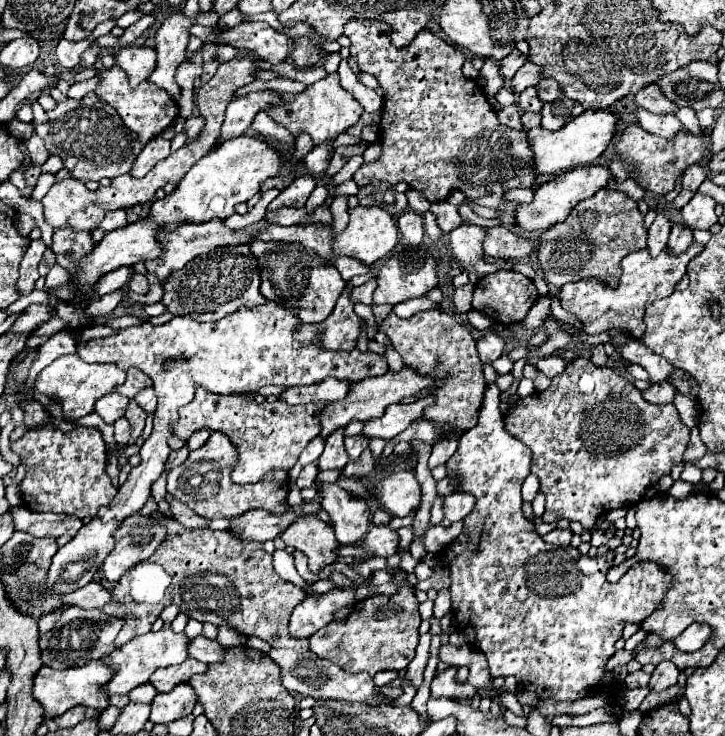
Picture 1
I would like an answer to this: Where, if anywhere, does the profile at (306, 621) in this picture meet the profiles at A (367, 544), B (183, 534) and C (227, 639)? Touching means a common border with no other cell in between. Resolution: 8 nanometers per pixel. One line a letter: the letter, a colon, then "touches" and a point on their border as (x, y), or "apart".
A: apart
B: touches (289, 619)
C: apart

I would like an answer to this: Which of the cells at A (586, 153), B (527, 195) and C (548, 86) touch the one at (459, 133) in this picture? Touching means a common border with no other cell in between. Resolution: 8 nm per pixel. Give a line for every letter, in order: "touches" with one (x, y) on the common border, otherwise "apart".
A: touches (532, 154)
B: touches (514, 188)
C: apart

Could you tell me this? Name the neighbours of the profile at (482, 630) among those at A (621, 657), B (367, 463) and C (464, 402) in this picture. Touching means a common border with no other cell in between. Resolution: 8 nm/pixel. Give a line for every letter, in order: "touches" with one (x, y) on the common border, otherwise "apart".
A: touches (606, 660)
B: apart
C: touches (479, 410)

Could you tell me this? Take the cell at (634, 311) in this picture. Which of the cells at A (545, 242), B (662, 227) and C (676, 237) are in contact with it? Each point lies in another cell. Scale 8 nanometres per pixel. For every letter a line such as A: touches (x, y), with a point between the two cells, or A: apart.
A: touches (602, 280)
B: touches (654, 256)
C: touches (680, 252)

